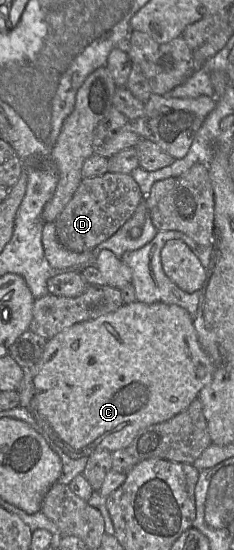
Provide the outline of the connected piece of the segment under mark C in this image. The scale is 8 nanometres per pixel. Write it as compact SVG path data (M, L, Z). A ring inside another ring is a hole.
M134 301L123 304L118 309L92 320L76 323L47 340L39 361L29 369L24 369L23 378L17 389L20 397L19 406L25 408L43 429L46 442L60 447L70 458L88 458L95 450L114 452L128 447L138 432L148 426L169 420L184 411L198 397L200 390L209 384L214 375L214 365L198 340L193 317L189 312L175 304Z

